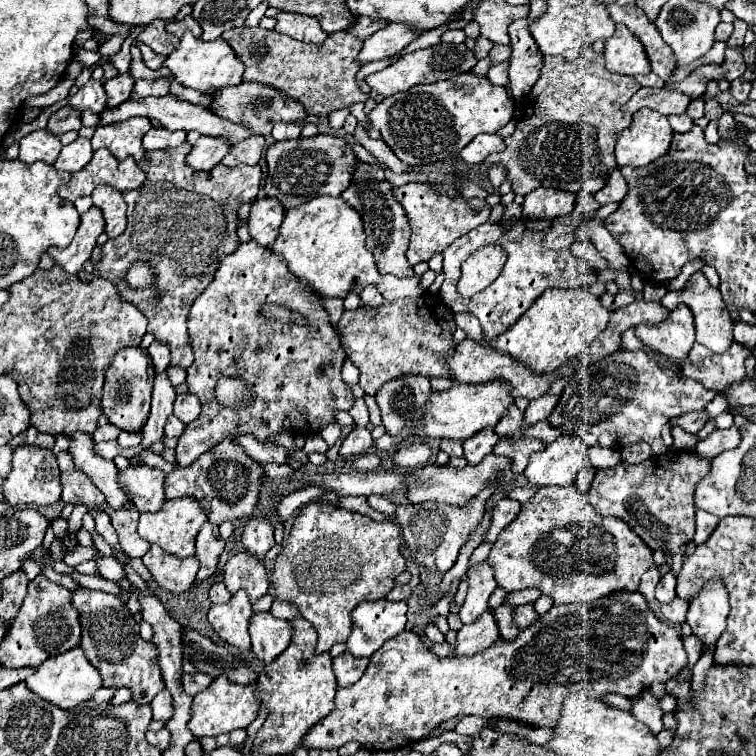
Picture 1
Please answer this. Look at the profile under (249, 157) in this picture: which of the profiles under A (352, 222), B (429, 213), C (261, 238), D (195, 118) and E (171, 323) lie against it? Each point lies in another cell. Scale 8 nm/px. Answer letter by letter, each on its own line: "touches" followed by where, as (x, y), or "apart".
A: apart
B: apart
C: apart
D: touches (242, 140)
E: touches (238, 165)

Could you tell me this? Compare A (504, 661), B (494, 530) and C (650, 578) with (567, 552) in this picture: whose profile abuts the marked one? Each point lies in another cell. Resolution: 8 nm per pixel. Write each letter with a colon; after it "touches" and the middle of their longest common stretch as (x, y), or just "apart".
A: touches (596, 598)
B: touches (508, 524)
C: touches (643, 574)

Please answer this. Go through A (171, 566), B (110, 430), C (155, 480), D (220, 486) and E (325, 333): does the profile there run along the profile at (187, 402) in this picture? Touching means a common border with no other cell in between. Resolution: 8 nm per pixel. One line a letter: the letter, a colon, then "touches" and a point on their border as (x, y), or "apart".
A: apart
B: apart
C: apart
D: apart
E: touches (200, 407)

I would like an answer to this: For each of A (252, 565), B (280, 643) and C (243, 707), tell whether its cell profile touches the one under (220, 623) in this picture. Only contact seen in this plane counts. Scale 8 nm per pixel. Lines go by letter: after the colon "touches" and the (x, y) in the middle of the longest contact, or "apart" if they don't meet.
A: touches (245, 592)
B: touches (248, 631)
C: apart

